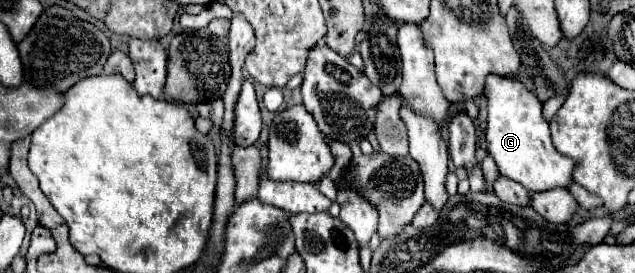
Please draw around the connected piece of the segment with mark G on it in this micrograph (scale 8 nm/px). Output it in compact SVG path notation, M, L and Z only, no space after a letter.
M488 77L484 97L488 105L488 153L500 173L512 181L518 181L532 193L568 187L572 183L574 161L554 149L548 123L542 117L540 99L528 91L522 81L508 77Z

